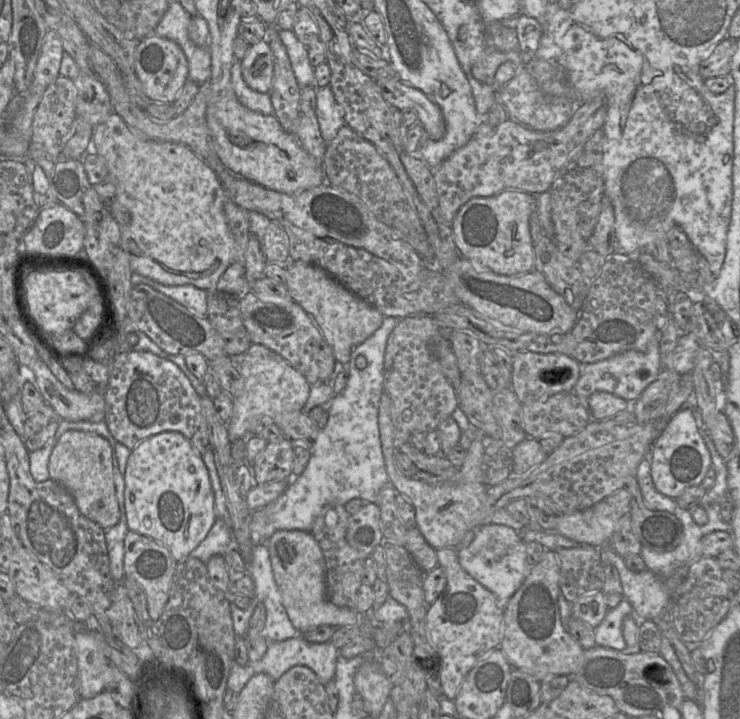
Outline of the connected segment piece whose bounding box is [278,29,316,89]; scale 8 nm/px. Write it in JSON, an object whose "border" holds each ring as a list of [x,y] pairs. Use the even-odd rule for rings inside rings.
{"border":[[[280,29],[278,33],[286,48],[299,88],[315,85],[314,68],[309,62],[307,47],[297,39],[292,30]]]}

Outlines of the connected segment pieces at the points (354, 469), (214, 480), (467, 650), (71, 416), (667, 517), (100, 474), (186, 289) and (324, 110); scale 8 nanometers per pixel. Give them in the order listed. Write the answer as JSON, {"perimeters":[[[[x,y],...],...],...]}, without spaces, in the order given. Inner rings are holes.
{"perimeters":[[[[384,316],[381,326],[370,337],[355,347],[347,365],[339,365],[348,367],[347,384],[341,393],[335,394],[330,400],[327,425],[319,430],[317,440],[310,449],[311,456],[305,470],[301,475],[293,477],[290,480],[286,490],[275,501],[266,505],[265,509],[268,519],[266,540],[279,530],[310,532],[314,521],[326,505],[344,506],[352,499],[361,499],[365,503],[376,504],[381,488],[390,484],[382,453],[378,413],[381,395],[384,392],[384,358],[387,341],[390,333],[397,326],[400,319],[402,318]],[[358,356],[366,358],[367,365],[363,369],[358,369],[356,366]]],[[[208,448],[202,455],[203,462],[208,470],[211,487],[215,496],[216,519],[204,540],[191,551],[190,556],[198,558],[203,563],[214,555],[224,555],[233,547],[233,527],[225,497],[221,488],[214,455]]],[[[455,548],[438,549],[436,556],[447,583],[435,602],[427,606],[425,622],[431,644],[439,656],[439,674],[444,697],[454,700],[473,666],[499,648],[503,610],[498,608],[495,596],[462,569]]],[[[38,357],[31,361],[29,376],[36,384],[39,392],[62,420],[104,421],[105,398],[104,390],[82,393],[66,388]]],[[[636,476],[625,487],[630,494],[632,530],[642,547],[656,552],[669,552],[681,542],[682,525],[667,511],[652,511],[645,507]]],[[[78,430],[66,431],[51,452],[48,472],[50,479],[68,490],[82,515],[103,529],[118,523],[120,511],[115,495],[112,452],[105,438]]],[[[133,272],[131,275],[131,285],[137,284],[147,284],[183,305],[192,313],[195,313],[200,317],[207,316],[208,291],[197,288],[191,284],[165,286],[150,278]]],[[[329,85],[316,89],[315,113],[321,136],[328,145],[335,138],[338,130],[346,124],[342,109],[337,104]]]]}

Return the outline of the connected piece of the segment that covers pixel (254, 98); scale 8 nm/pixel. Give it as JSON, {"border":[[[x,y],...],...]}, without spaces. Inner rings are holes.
{"border":[[[235,59],[231,68],[231,84],[239,102],[248,109],[264,115],[273,115],[274,109],[269,93],[251,89],[244,81],[240,60]]]}

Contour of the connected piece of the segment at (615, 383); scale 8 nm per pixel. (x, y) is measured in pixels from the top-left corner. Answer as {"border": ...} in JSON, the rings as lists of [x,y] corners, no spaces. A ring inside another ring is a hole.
{"border":[[[659,333],[657,342],[649,345],[645,353],[630,350],[595,363],[579,363],[580,377],[573,388],[573,392],[580,400],[585,402],[594,392],[602,391],[626,400],[628,405],[633,403],[651,383],[659,378],[659,374],[662,371],[659,352]]]}

